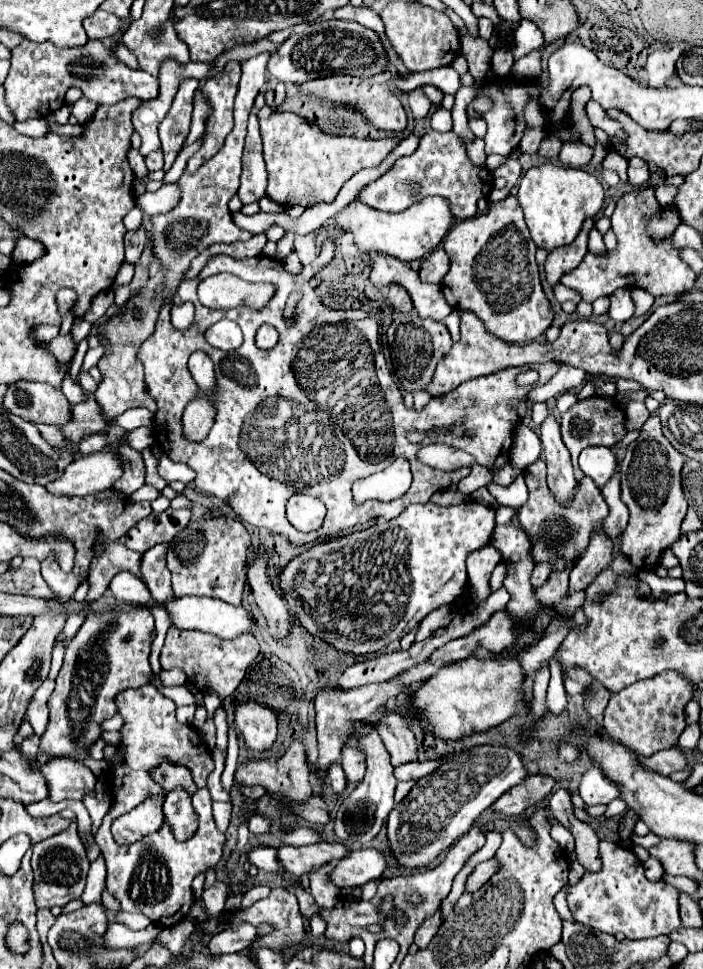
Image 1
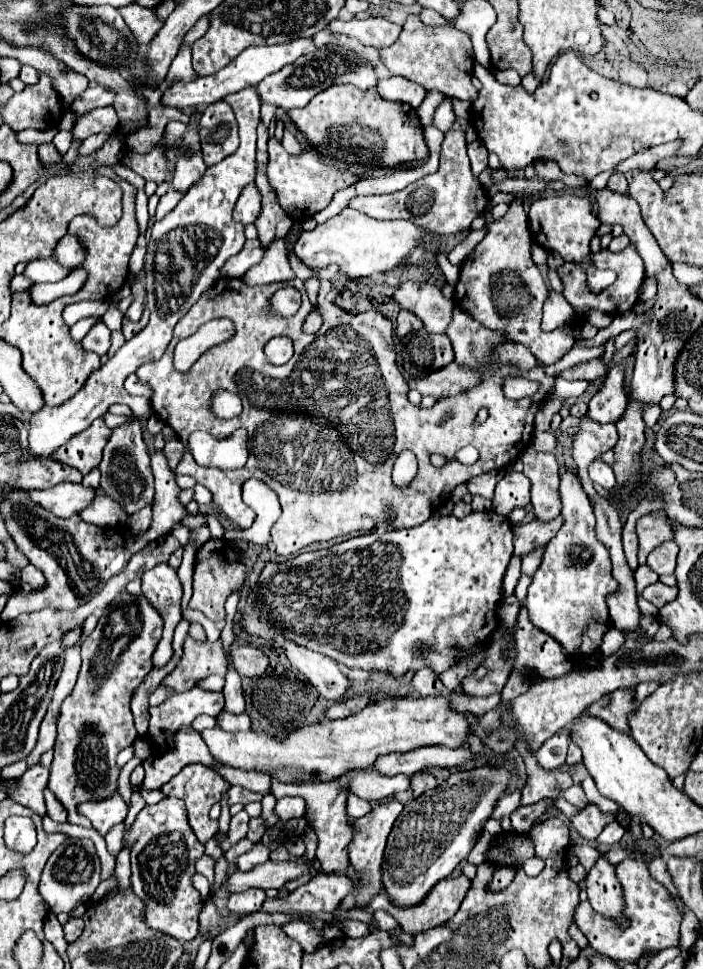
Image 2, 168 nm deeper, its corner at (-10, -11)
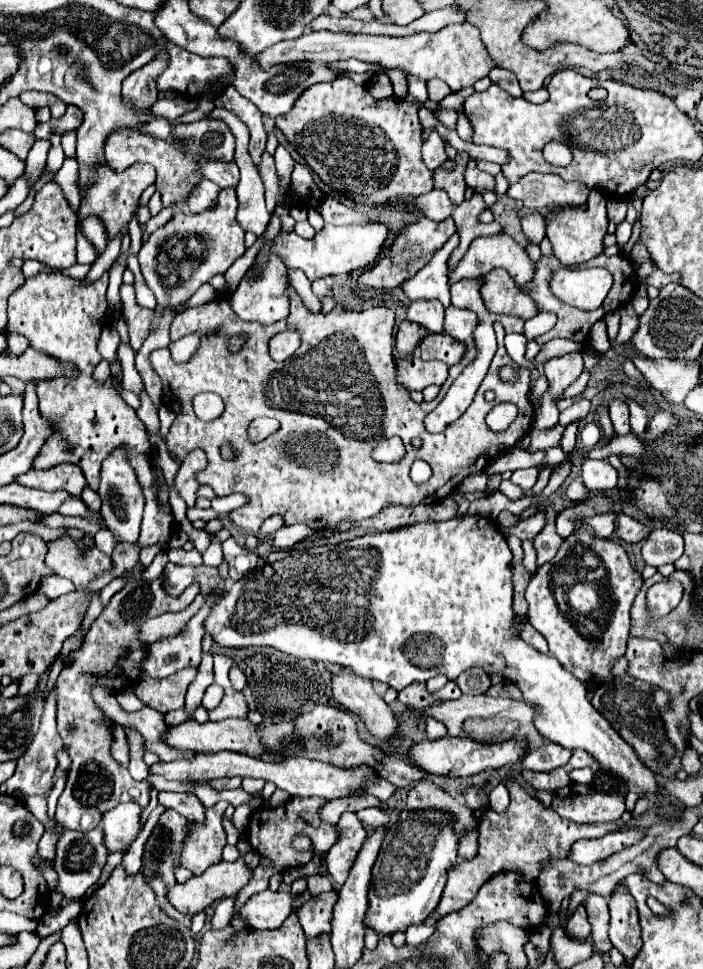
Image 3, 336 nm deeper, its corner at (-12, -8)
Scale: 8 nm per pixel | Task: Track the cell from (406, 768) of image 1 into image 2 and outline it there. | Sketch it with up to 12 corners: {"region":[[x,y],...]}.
{"region":[[359,771],[347,791],[371,803],[409,789],[405,775]]}

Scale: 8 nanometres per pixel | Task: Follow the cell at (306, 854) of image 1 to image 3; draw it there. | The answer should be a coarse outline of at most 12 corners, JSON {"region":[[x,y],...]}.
{"region":[[243,858],[219,862],[169,890],[169,902],[193,916],[235,896],[253,870]]}

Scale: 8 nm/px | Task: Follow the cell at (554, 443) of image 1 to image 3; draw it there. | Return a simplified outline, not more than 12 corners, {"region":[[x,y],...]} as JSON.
{"region":[[579,528],[539,566],[527,620],[579,680],[625,652],[643,578]]}

